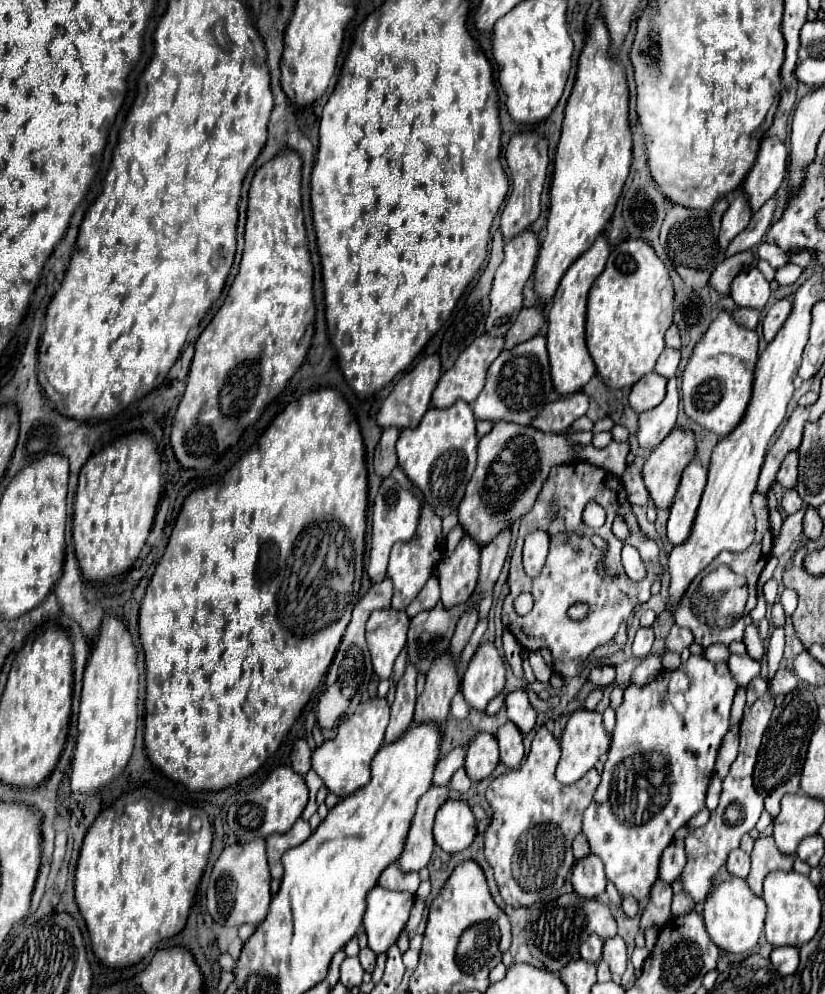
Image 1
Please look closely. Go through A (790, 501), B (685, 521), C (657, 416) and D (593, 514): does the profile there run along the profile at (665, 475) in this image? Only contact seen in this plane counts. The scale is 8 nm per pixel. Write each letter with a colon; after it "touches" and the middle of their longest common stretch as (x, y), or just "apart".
A: apart
B: touches (679, 483)
C: touches (665, 437)
D: apart

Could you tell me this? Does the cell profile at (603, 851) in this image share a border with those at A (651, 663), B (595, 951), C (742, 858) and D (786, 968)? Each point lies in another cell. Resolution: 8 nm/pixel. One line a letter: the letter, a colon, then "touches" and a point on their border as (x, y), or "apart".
A: touches (648, 682)
B: apart
C: apart
D: apart

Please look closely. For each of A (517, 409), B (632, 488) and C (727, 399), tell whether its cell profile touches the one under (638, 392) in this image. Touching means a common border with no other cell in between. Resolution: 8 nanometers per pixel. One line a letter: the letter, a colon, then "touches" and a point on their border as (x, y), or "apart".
A: apart
B: apart
C: apart

